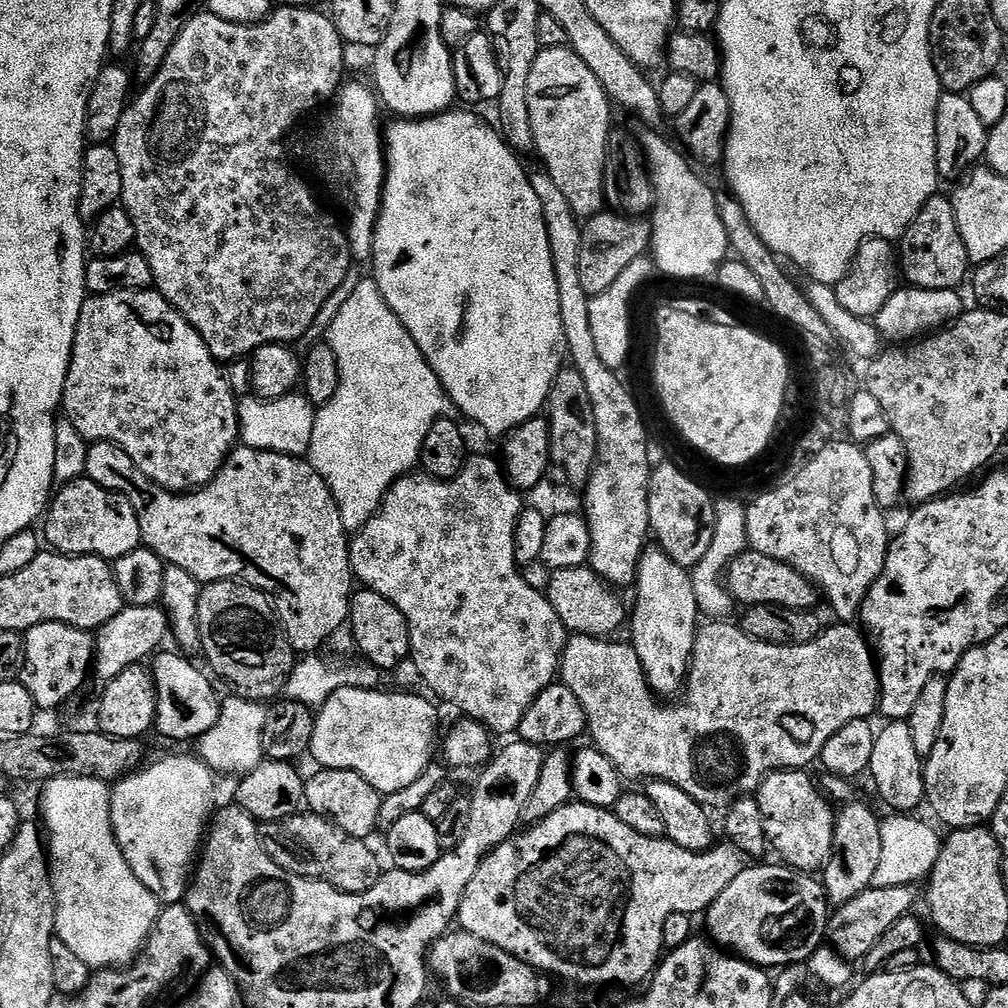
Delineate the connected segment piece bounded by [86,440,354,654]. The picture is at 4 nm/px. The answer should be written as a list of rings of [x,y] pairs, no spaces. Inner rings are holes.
[[[97,440],[89,443],[88,453],[86,454],[86,476],[87,479],[94,481],[98,486],[106,490],[116,492],[119,496],[124,496],[134,506],[134,514],[138,514],[138,526],[140,527],[140,538],[143,547],[154,550],[164,560],[165,565],[173,564],[186,574],[190,574],[201,585],[217,584],[219,580],[234,580],[249,584],[251,588],[256,588],[260,592],[265,592],[274,601],[274,607],[278,613],[278,619],[284,626],[284,631],[288,634],[288,641],[292,643],[292,648],[297,654],[316,654],[321,650],[320,647],[339,630],[340,627],[347,625],[350,620],[350,609],[354,595],[354,577],[352,575],[352,557],[350,555],[350,533],[344,528],[342,514],[334,502],[334,494],[326,486],[326,482],[312,468],[307,459],[290,456],[286,453],[268,452],[266,449],[249,448],[237,446],[228,454],[228,459],[220,467],[220,473],[212,479],[205,488],[198,488],[194,492],[171,492],[162,486],[158,486],[116,444],[111,444],[108,440]]]

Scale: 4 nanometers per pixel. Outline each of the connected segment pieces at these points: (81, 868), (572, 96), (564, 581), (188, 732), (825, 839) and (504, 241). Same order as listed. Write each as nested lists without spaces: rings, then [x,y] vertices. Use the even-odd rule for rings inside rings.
[[[55,776],[43,788],[40,812],[44,815],[43,823],[48,835],[46,851],[54,865],[56,885],[55,935],[93,970],[131,965],[144,951],[162,905],[154,894],[150,894],[150,890],[146,890],[146,886],[142,886],[142,882],[138,882],[116,841],[112,829],[112,793],[109,785],[92,776]]]
[[[541,48],[536,61],[530,66],[530,82],[526,90],[530,106],[530,130],[534,130],[535,155],[540,155],[543,171],[554,178],[558,190],[570,202],[577,218],[596,216],[605,211],[604,175],[606,174],[606,154],[608,135],[614,127],[612,121],[613,105],[602,90],[602,82],[594,78],[594,73],[586,67],[586,62],[578,58],[571,48]]]
[[[588,566],[555,569],[544,591],[567,630],[575,635],[601,638],[615,635],[615,631],[628,620],[628,606],[615,592]]]
[[[157,651],[150,664],[158,702],[155,731],[161,732],[168,740],[195,741],[206,734],[206,730],[210,730],[210,726],[214,726],[214,722],[220,717],[221,697],[216,697],[216,688],[208,681],[209,673],[203,667],[195,668],[188,661],[191,659],[179,651],[164,651]]]
[[[794,768],[771,772],[755,797],[758,806],[762,806],[762,818],[771,851],[776,851],[780,855],[777,857],[788,867],[812,874],[823,869],[832,854],[836,812],[821,785],[817,781],[815,784],[808,774],[807,771]]]
[[[449,110],[441,112],[439,116],[430,116],[427,118],[396,118],[391,121],[393,124],[389,128],[387,125],[384,197],[380,200],[380,216],[376,219],[376,233],[374,234],[370,267],[376,271],[374,279],[380,288],[382,298],[388,303],[392,313],[402,322],[402,326],[406,326],[406,330],[410,334],[410,338],[414,338],[418,350],[422,350],[422,354],[426,358],[430,370],[434,370],[434,374],[440,379],[441,386],[447,390],[449,401],[455,407],[456,404],[460,407],[462,415],[469,416],[474,423],[481,424],[490,435],[500,438],[512,428],[517,428],[522,422],[533,420],[536,416],[541,415],[542,409],[548,402],[550,386],[565,363],[566,349],[564,347],[564,331],[562,330],[562,314],[558,306],[558,278],[554,278],[554,258],[550,254],[550,234],[546,234],[546,218],[542,218],[542,202],[538,202],[538,194],[534,194],[534,186],[532,185],[529,173],[527,171],[524,173],[524,168],[520,165],[521,157],[505,144],[504,137],[500,135],[493,125],[491,128],[490,125],[483,124],[472,112],[456,111]]]

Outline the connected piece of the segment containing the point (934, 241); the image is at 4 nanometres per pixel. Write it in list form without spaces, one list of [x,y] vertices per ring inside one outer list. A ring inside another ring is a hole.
[[[937,194],[925,202],[924,209],[914,218],[914,222],[910,222],[898,241],[898,259],[903,279],[913,288],[959,289],[960,283],[969,279],[970,261],[966,254],[966,242],[962,242],[962,234],[958,234],[958,222],[947,195]]]

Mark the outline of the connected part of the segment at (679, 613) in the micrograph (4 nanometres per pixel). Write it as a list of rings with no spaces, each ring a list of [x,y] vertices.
[[[659,546],[645,547],[636,568],[634,591],[636,609],[633,607],[630,612],[632,649],[638,654],[648,685],[657,697],[679,697],[686,688],[696,633],[702,620],[700,607],[694,598],[691,571],[678,566],[678,562],[674,562],[674,558],[667,556]]]

